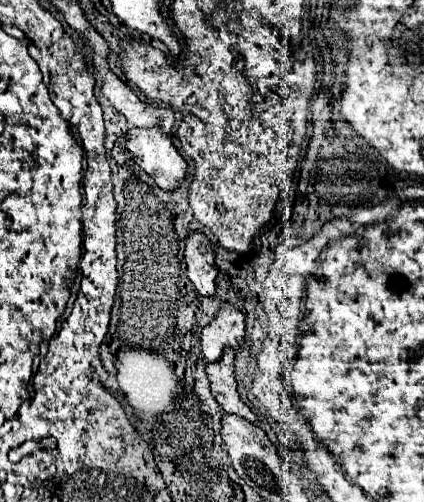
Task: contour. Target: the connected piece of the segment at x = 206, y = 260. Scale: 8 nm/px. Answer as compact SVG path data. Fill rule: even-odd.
M199 230L191 232L185 240L185 262L187 262L187 276L195 284L197 292L203 296L215 294L215 252L211 242Z

